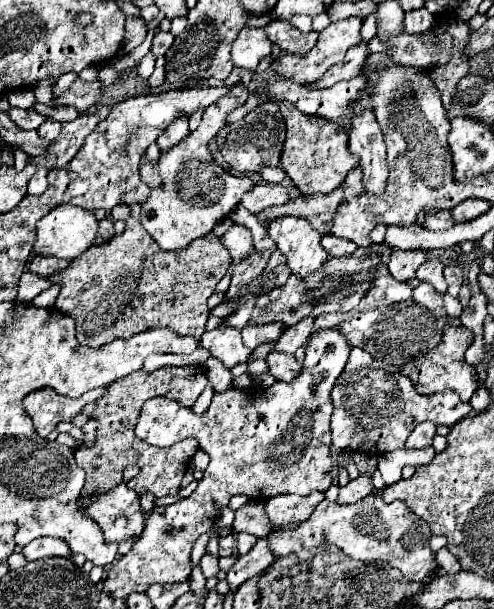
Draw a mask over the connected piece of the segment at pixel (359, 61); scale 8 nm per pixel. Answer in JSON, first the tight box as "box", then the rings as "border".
{"box":[310,42,370,88],"border":[[[366,42],[356,44],[354,48],[350,48],[350,50],[346,52],[346,58],[344,58],[342,62],[330,66],[330,68],[326,70],[326,74],[324,74],[318,82],[310,84],[310,88],[330,88],[330,86],[334,86],[336,82],[352,80],[352,78],[360,76],[362,70],[364,70],[364,66],[366,66],[368,54],[370,54],[370,52],[368,52],[368,44],[366,44]]]}

